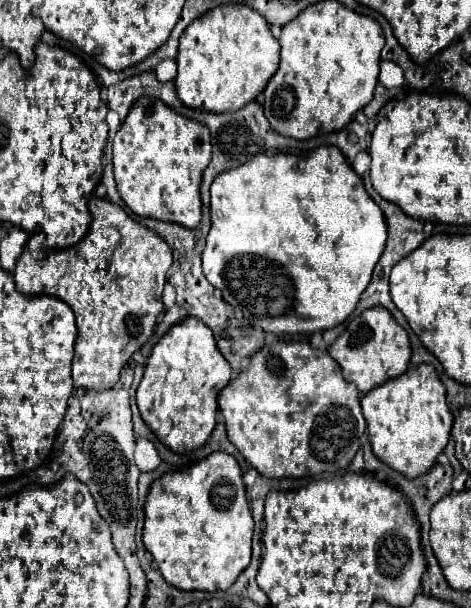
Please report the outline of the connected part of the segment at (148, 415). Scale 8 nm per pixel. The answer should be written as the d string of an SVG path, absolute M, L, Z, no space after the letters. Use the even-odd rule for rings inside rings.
M188 317L188 321L180 321L180 325L174 325L152 349L152 355L144 369L144 377L136 389L140 415L162 445L166 445L174 453L194 451L208 441L212 429L216 427L218 389L228 385L228 381L230 381L230 365L216 349L212 331L206 325L200 325L200 321L194 321L194 317Z

